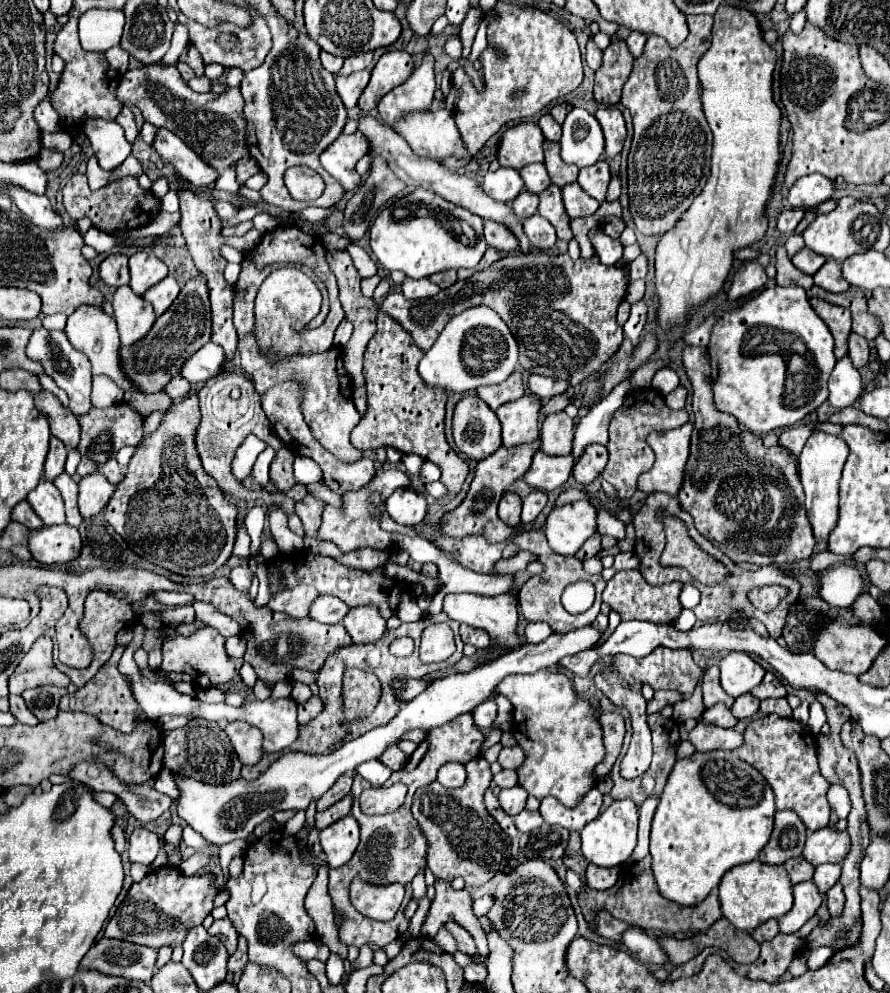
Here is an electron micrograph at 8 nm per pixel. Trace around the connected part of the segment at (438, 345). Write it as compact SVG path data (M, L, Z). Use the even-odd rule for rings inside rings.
M472 307L472 309L468 309L468 311L464 311L464 313L456 315L456 317L452 317L446 323L444 331L438 335L436 343L432 345L432 349L422 357L418 371L420 371L420 377L428 385L432 385L432 387L442 387L446 391L456 391L456 393L468 393L468 391L476 391L476 387L480 387L480 385L498 385L498 383L502 383L516 369L516 365L518 365L518 345L516 345L512 333L510 333L510 329L498 317L498 313L494 309L490 309L490 307ZM476 327L494 329L496 333L500 333L504 337L504 343L506 343L506 355L504 355L504 359L496 367L492 367L490 371L484 371L484 373L470 373L466 369L464 361L462 361L462 355L460 355L466 331L476 329Z

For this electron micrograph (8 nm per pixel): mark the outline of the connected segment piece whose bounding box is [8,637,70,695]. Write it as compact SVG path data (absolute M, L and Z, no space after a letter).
M40 637L40 641L32 645L32 649L26 653L26 657L12 673L8 691L12 695L20 695L22 691L32 687L40 687L40 685L68 687L68 683L70 679L64 673L60 673L52 663L52 639Z

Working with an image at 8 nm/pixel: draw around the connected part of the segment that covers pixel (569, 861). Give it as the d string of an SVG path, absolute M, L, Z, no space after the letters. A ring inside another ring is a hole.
M570 832L568 849L566 849L562 861L564 861L566 869L572 869L572 871L576 871L578 875L584 877L584 869L588 867L588 861L582 857L581 837L579 832Z

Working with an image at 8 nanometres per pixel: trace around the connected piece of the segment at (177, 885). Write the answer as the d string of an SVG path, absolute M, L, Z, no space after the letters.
M174 867L150 871L140 883L134 883L130 887L124 903L108 921L104 937L122 939L148 947L176 947L184 941L184 933L188 933L192 925L202 925L206 915L210 915L216 891L218 889L212 887L210 873L202 877L186 877Z

